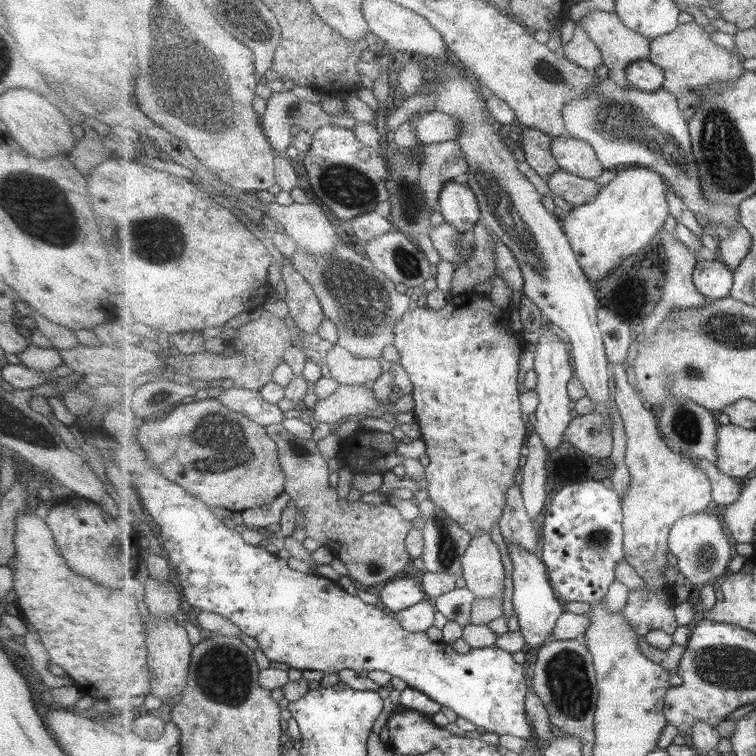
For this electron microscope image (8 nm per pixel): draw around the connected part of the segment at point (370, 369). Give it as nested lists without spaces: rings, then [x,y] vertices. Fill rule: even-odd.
[[[333,346],[323,355],[330,377],[341,385],[374,384],[384,373],[380,359],[355,357],[345,348]]]

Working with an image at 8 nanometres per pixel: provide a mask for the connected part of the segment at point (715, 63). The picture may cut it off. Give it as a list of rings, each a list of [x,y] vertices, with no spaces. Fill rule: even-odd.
[[[694,21],[681,23],[675,31],[661,35],[651,43],[650,60],[666,72],[663,88],[677,96],[680,108],[688,121],[701,108],[701,96],[705,86],[709,86],[711,82],[735,82],[746,71],[738,54],[715,44],[711,32],[705,31]]]

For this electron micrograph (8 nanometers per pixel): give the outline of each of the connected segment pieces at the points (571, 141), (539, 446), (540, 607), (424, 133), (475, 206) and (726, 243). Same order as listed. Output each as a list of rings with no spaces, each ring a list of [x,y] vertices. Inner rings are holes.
[[[557,137],[552,144],[553,155],[560,168],[581,178],[597,178],[605,172],[593,146],[576,137]]]
[[[537,432],[531,433],[526,446],[528,455],[522,467],[524,504],[531,520],[541,523],[547,502],[547,459],[549,450]]]
[[[517,543],[507,544],[507,549],[514,568],[512,573],[512,586],[514,588],[512,598],[519,629],[523,634],[525,648],[530,652],[538,651],[539,648],[552,640],[557,621],[559,621],[561,615],[565,614],[562,606],[563,600],[554,590],[547,565],[540,554],[533,554]]]
[[[427,111],[415,115],[417,138],[421,144],[447,142],[459,138],[459,121],[443,111]]]
[[[449,180],[440,196],[440,212],[453,228],[469,232],[482,218],[476,193],[464,180]]]
[[[743,225],[730,232],[721,242],[718,241],[718,258],[728,264],[735,272],[743,259],[751,252],[753,246],[753,235]]]

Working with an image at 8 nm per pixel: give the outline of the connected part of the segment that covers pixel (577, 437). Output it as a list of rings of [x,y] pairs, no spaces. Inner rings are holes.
[[[595,410],[584,416],[575,416],[565,432],[564,440],[595,458],[609,458],[613,454],[613,431],[606,417]]]

